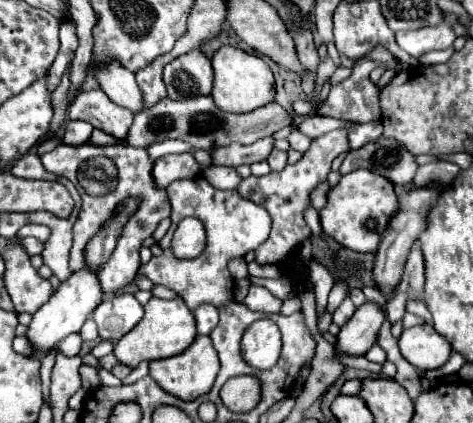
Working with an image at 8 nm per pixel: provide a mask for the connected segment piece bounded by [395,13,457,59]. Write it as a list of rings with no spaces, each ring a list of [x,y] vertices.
[[[445,13],[445,25],[439,25],[435,29],[419,29],[419,31],[403,31],[395,33],[397,45],[409,53],[411,57],[419,59],[421,55],[429,51],[441,51],[453,45],[455,33],[451,29],[451,23],[457,23],[457,17],[453,13]]]

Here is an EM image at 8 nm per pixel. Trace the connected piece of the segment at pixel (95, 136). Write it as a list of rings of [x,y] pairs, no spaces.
[[[94,129],[91,134],[90,141],[94,145],[105,147],[117,145],[117,141],[121,141],[121,139],[117,139],[117,137],[111,137],[111,135],[107,135],[105,131],[100,129]]]

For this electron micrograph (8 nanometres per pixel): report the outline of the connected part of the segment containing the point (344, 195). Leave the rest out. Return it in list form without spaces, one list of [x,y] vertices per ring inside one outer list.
[[[357,169],[343,175],[339,183],[327,191],[327,203],[319,211],[319,217],[323,233],[335,239],[341,247],[357,253],[375,253],[379,237],[395,211],[397,211],[395,187],[377,173]]]

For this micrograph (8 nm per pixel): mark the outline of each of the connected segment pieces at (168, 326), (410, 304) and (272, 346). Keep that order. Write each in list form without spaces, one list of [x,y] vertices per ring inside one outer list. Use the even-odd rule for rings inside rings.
[[[153,297],[145,305],[143,321],[139,321],[139,325],[135,325],[135,329],[131,329],[131,333],[127,333],[127,337],[123,337],[115,343],[113,353],[119,363],[123,363],[127,367],[137,367],[145,359],[147,361],[165,359],[169,355],[177,355],[177,353],[185,351],[193,343],[195,337],[197,337],[197,331],[195,331],[193,313],[187,309],[187,305],[181,297],[175,297],[175,299],[155,299]]]
[[[419,299],[407,301],[407,311],[413,313],[413,315],[419,315],[419,317],[423,317],[427,323],[431,323],[431,313],[427,311],[427,305],[425,305],[423,301],[419,301]]]
[[[273,321],[251,323],[241,339],[241,355],[255,369],[271,369],[281,355],[281,333]]]

